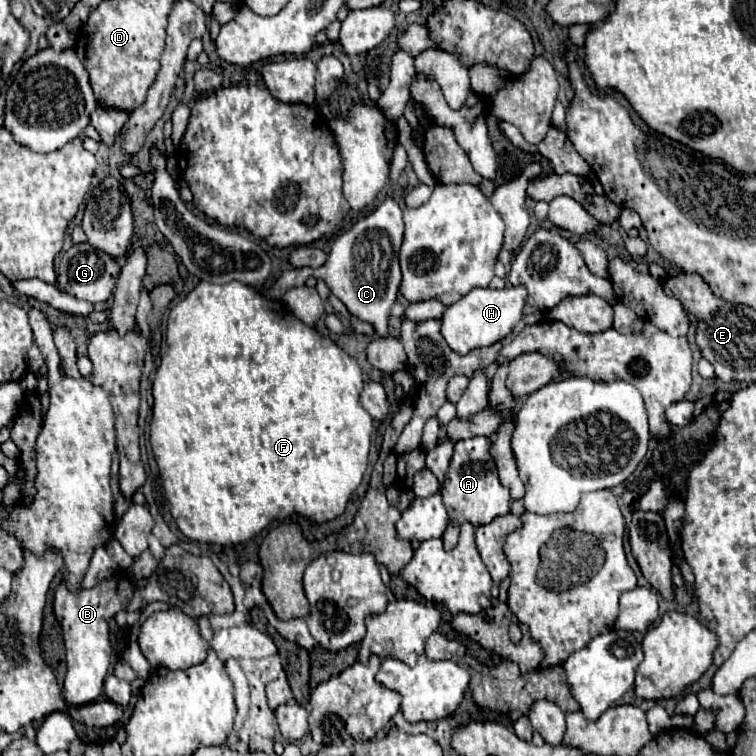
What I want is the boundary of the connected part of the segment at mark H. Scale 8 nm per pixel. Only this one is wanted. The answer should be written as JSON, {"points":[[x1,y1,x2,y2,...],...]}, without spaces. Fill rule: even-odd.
{"points":[[510,286,502,290,492,288,472,288,462,300,450,304,442,312,442,336,446,338,448,346,458,352,466,354,474,348,490,346,498,340,504,340,522,318,522,308,526,304,526,288]]}

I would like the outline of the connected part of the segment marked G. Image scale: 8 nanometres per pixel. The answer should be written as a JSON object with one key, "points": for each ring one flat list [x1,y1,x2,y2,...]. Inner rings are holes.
{"points":[[88,242,84,244,74,244,68,252,64,252,58,258,56,264,56,288,60,292,66,292,74,298,80,300,90,300,90,302,106,302,112,292,114,292,114,284,116,278,120,274,120,266,114,258,110,258,106,252,92,248]]}

